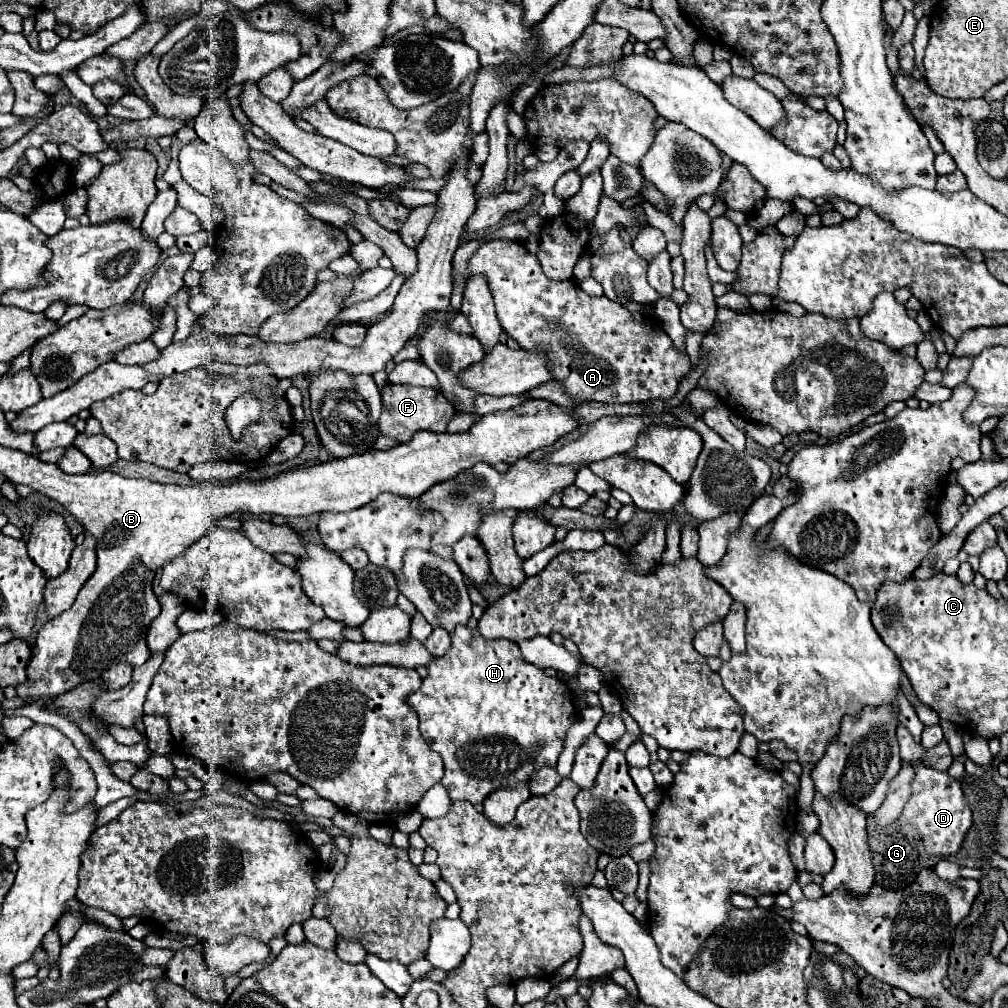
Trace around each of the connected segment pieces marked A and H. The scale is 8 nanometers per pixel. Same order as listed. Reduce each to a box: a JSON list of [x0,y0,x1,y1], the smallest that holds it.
[[464,238,692,402],[408,626,578,804]]

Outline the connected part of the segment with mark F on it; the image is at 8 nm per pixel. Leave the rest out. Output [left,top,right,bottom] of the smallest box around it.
[380,384,454,442]

